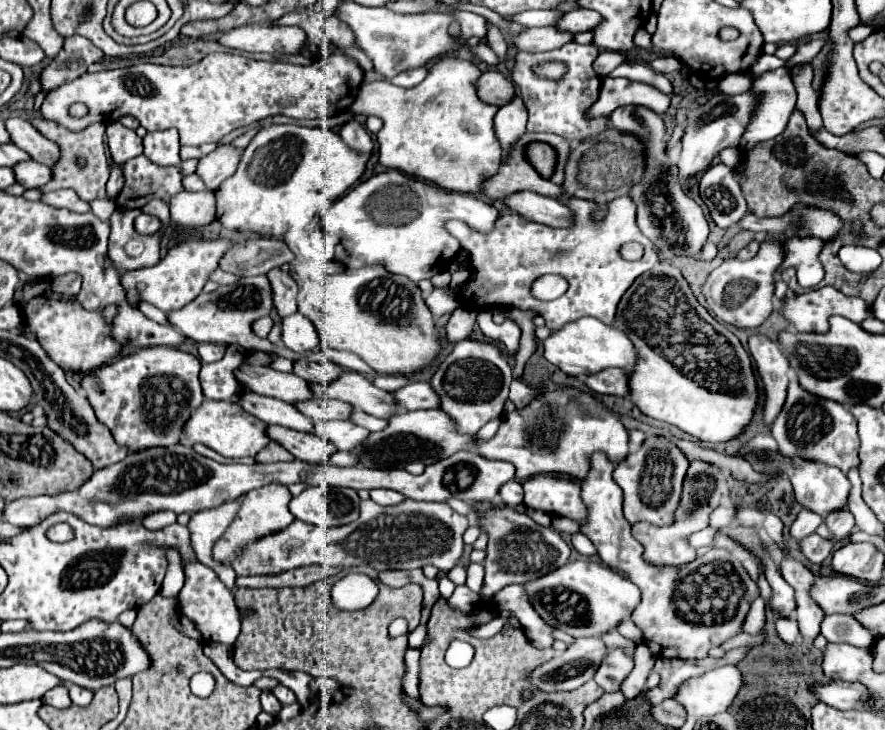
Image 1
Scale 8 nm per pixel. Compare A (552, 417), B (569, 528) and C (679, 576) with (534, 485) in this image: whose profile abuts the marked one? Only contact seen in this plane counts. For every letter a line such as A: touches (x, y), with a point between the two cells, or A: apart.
A: touches (553, 473)
B: touches (567, 518)
C: touches (583, 504)

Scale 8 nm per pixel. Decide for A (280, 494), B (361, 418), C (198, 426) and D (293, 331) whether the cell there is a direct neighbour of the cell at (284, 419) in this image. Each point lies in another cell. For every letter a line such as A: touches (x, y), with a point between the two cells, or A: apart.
A: apart
B: apart
C: touches (251, 413)
D: apart

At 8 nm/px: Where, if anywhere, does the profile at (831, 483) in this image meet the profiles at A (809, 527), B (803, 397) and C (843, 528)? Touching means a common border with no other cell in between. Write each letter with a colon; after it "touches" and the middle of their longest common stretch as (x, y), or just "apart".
A: touches (814, 511)
B: touches (822, 462)
C: touches (835, 510)

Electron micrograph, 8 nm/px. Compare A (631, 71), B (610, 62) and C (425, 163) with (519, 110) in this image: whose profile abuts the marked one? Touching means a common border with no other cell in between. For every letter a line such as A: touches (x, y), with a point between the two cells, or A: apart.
A: apart
B: apart
C: touches (495, 137)

